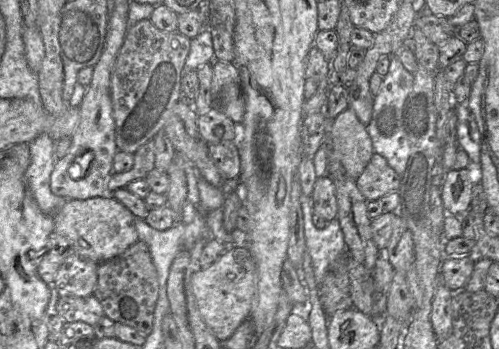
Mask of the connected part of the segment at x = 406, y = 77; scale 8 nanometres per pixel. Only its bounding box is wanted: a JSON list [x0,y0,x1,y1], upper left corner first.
[367,55,414,176]

